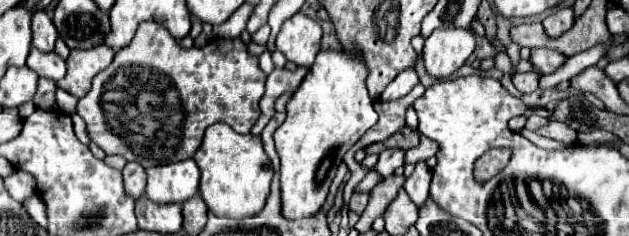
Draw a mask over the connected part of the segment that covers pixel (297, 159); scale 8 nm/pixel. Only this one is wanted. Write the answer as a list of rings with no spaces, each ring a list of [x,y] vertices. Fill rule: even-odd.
[[[321,50],[309,68],[305,80],[301,82],[299,90],[287,102],[287,118],[275,130],[275,148],[281,160],[281,204],[283,216],[287,220],[299,220],[313,216],[325,204],[329,194],[329,186],[335,178],[337,166],[343,162],[345,152],[377,122],[377,112],[373,110],[373,100],[365,86],[365,64],[361,60],[351,58],[343,50]]]

